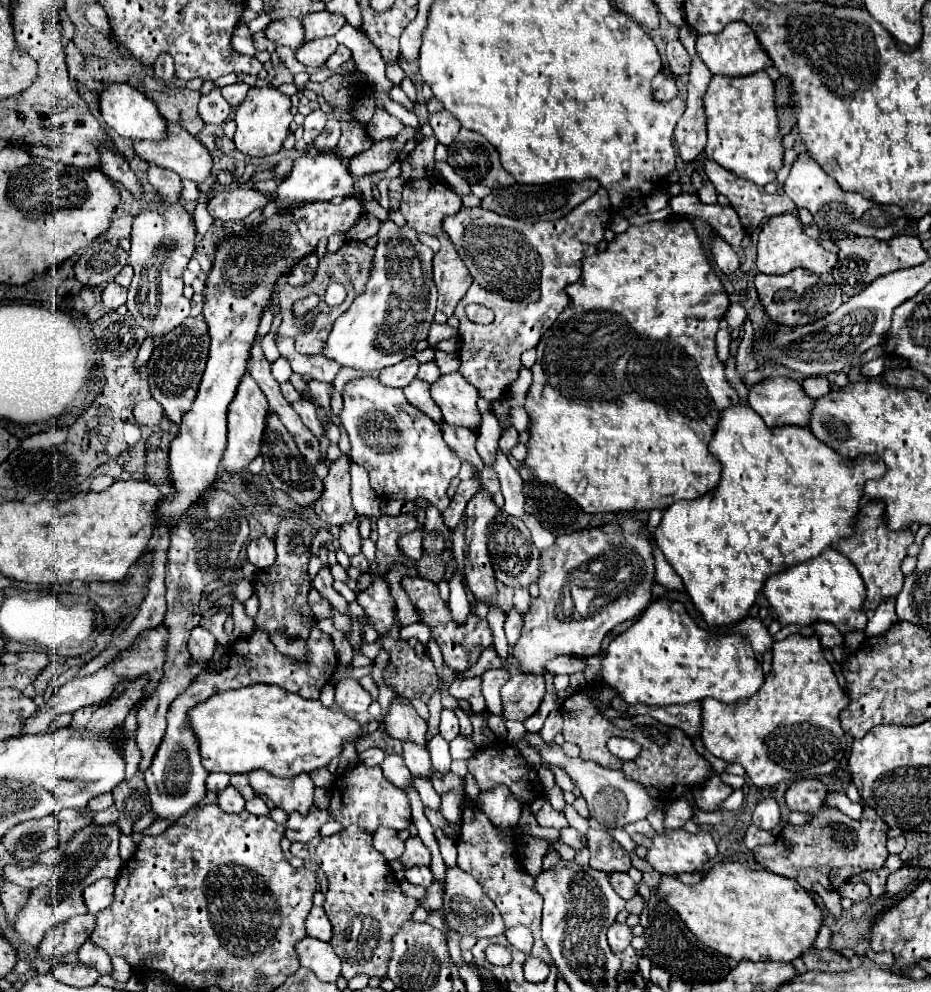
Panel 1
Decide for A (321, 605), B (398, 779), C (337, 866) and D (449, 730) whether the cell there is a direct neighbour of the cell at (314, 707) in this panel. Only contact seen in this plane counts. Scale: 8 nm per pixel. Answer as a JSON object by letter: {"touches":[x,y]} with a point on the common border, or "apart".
{"A":"apart","B":"apart","C":"apart","D":"apart"}

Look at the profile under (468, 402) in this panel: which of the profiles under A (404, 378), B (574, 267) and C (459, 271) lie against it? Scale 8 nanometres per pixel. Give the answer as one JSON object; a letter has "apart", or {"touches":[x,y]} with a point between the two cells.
{"A":"apart","B":{"touches":[469,381]},"C":"apart"}

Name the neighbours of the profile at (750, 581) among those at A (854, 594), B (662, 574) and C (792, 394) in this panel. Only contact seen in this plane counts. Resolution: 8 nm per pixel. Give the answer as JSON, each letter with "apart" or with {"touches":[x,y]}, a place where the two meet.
{"A":{"touches":[794,564]},"B":{"touches":[668,561]},"C":{"touches":[774,426]}}

